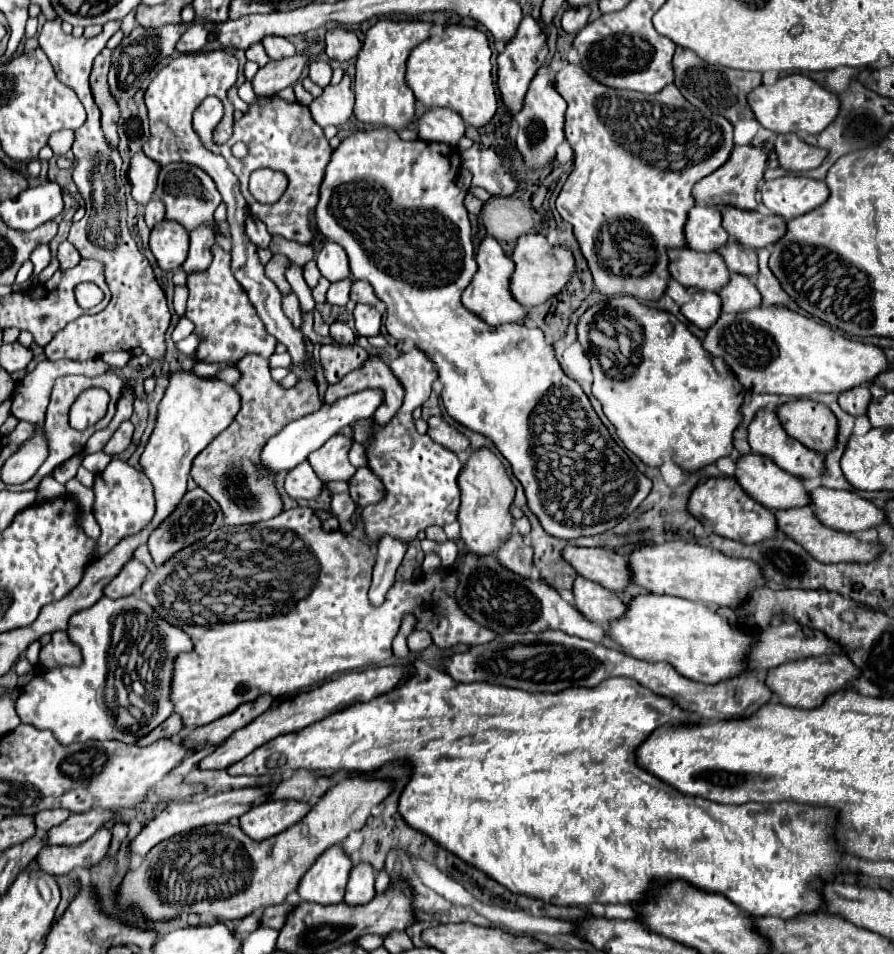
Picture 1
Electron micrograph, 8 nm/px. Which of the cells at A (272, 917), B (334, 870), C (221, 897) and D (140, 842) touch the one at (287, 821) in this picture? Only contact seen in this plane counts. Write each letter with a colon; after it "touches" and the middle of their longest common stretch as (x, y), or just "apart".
A: apart
B: apart
C: touches (274, 834)
D: touches (253, 807)

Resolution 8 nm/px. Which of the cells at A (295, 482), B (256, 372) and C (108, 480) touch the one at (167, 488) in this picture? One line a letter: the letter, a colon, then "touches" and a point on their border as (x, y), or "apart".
A: apart
B: touches (221, 431)
C: touches (154, 495)

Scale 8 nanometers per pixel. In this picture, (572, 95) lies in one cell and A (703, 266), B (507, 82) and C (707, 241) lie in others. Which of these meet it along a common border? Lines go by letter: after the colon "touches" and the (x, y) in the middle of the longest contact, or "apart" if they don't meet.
A: touches (668, 258)
B: apart
C: touches (685, 224)

